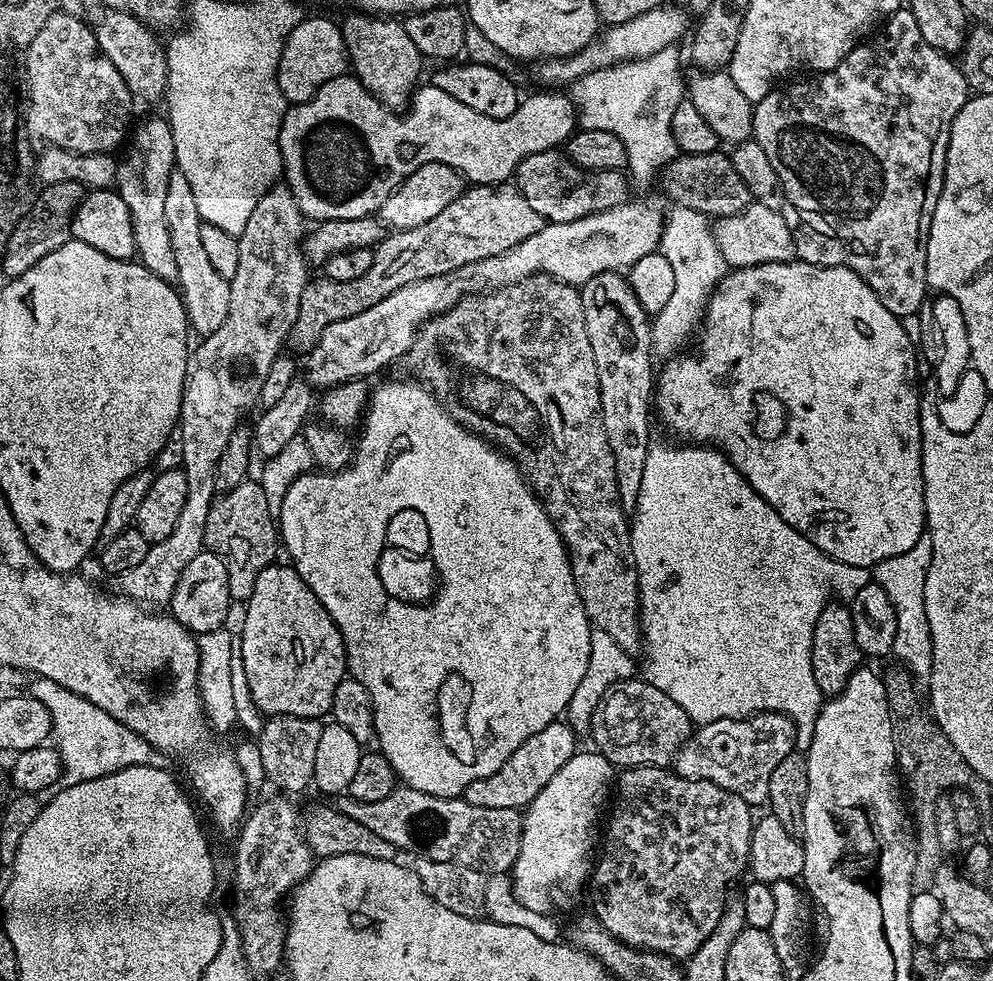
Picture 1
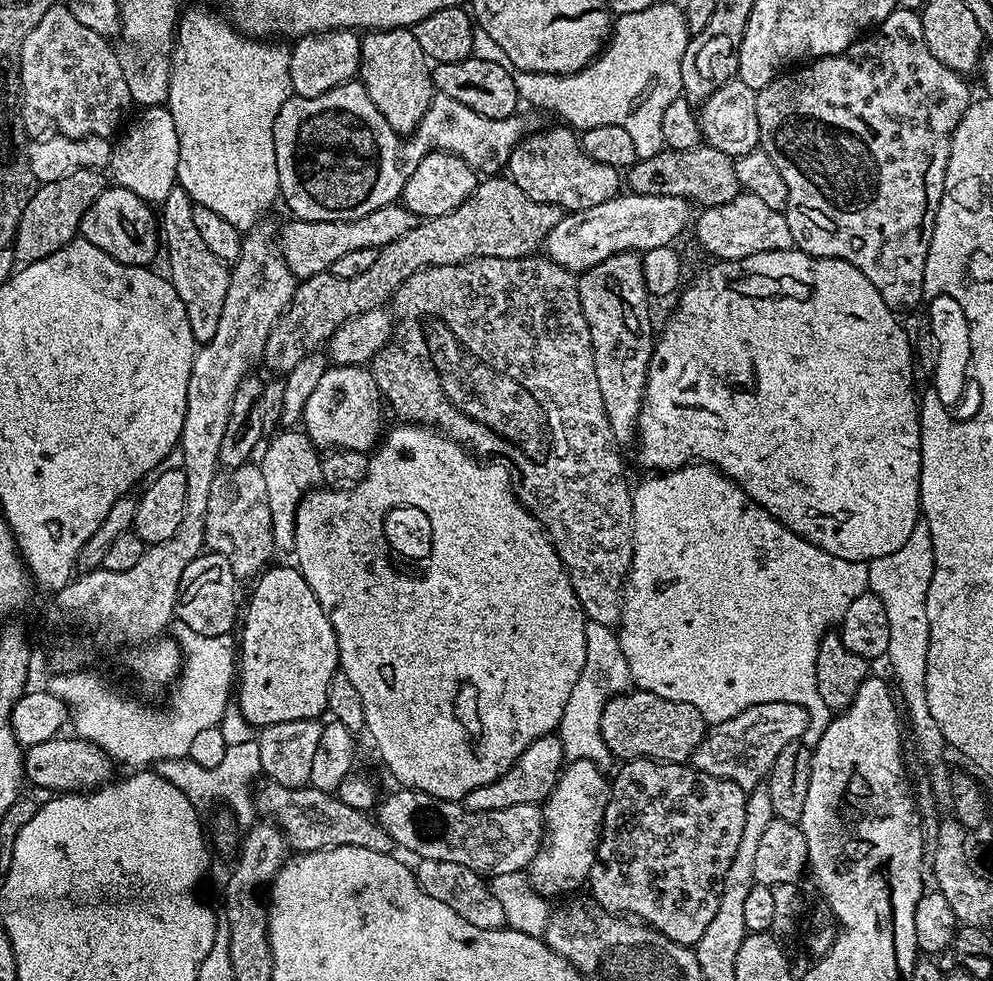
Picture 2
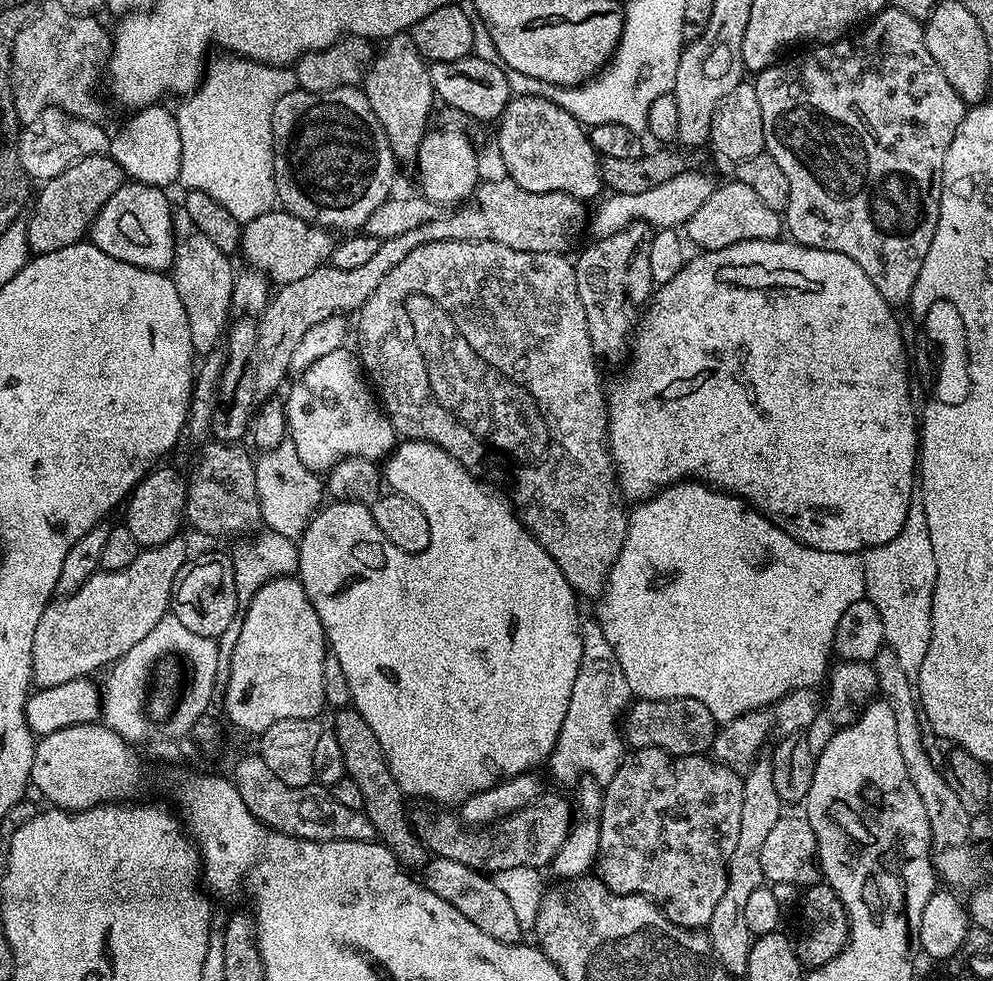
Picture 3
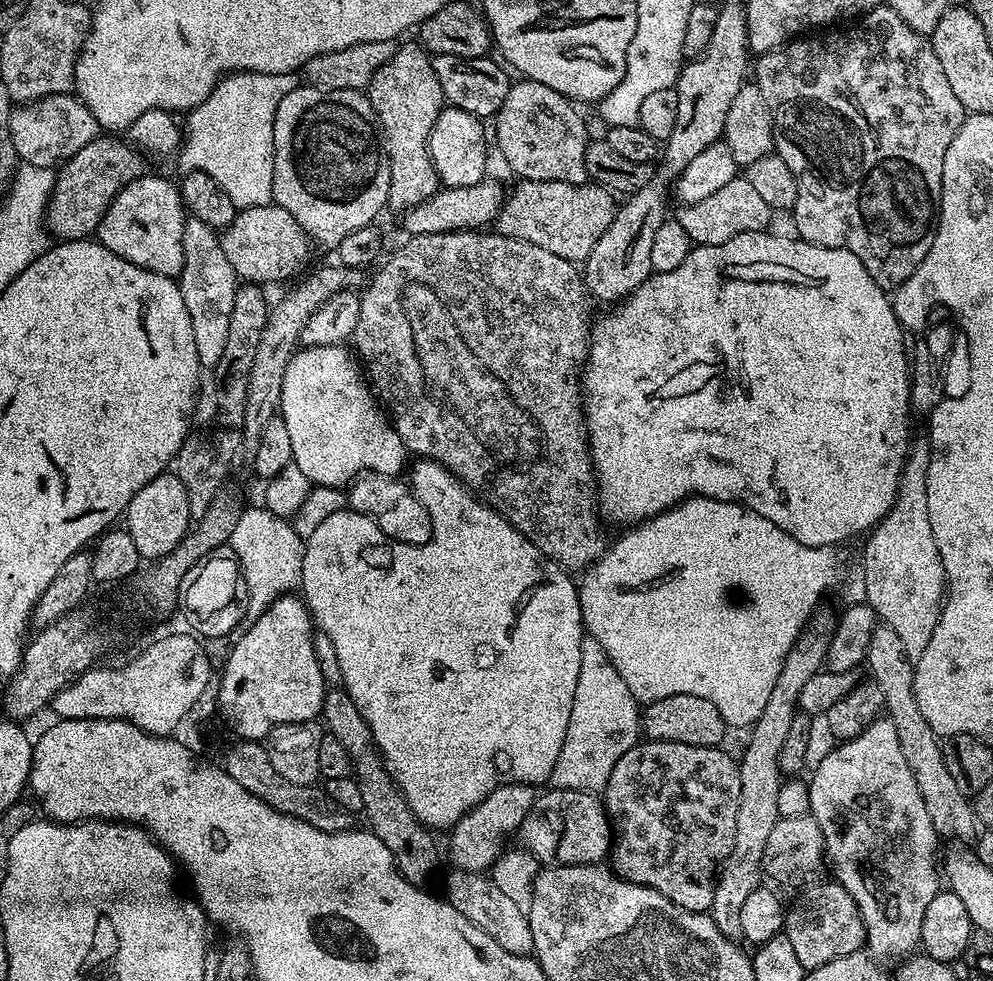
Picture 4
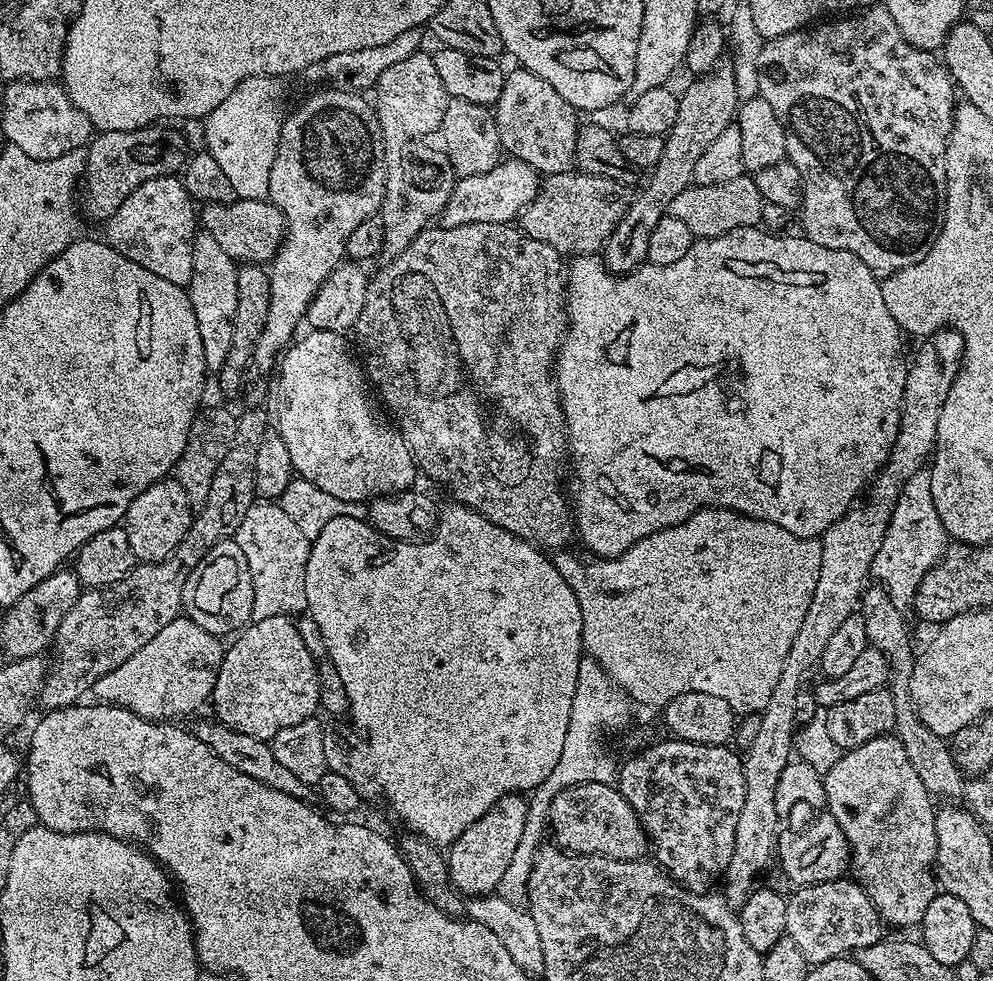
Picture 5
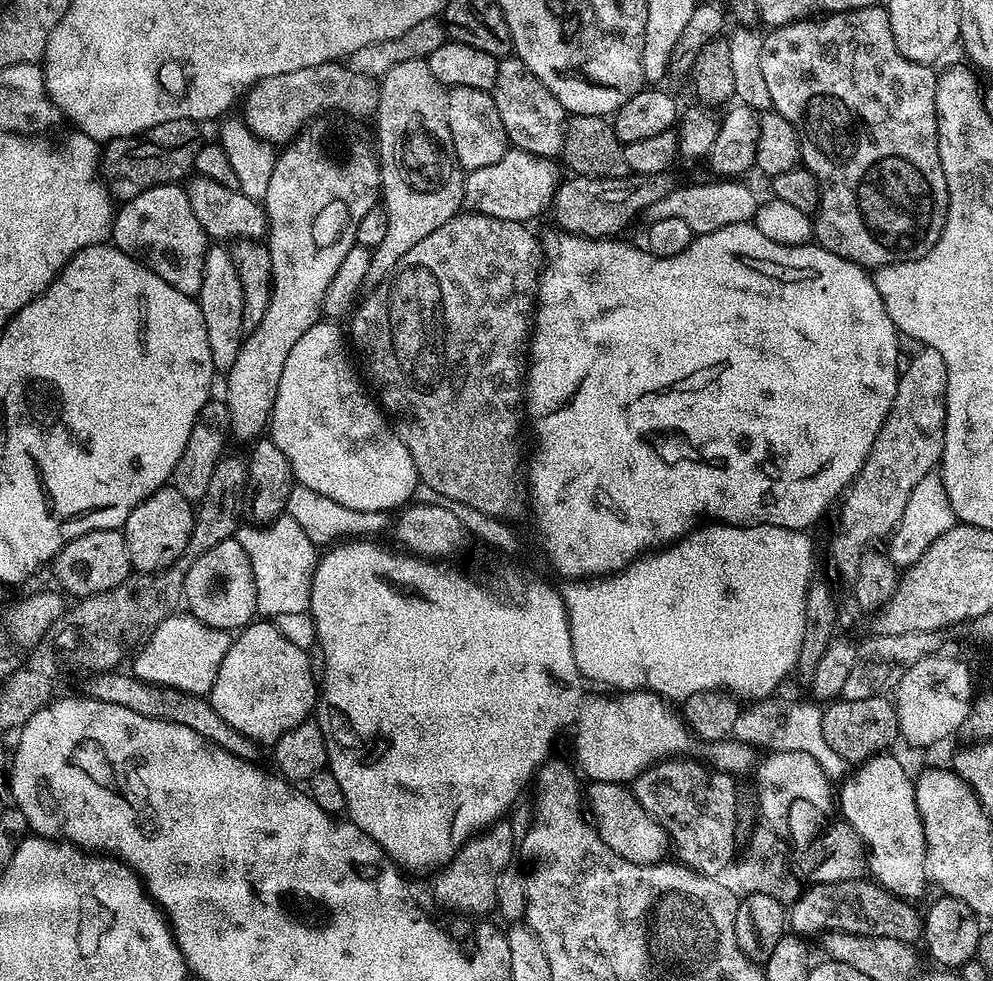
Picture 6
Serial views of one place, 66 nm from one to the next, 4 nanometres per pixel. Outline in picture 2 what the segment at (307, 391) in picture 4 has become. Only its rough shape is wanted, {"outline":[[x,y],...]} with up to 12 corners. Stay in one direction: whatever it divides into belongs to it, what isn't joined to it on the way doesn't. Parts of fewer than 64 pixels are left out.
{"outline":[[328,366],[302,428],[317,449],[368,454],[382,439],[367,367]]}

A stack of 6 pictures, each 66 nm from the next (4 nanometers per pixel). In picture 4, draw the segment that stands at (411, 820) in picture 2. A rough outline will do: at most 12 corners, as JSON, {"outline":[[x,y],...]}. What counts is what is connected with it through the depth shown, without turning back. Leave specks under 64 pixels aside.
{"outline":[[551,787],[518,833],[544,866],[601,863],[614,843],[603,799]]}

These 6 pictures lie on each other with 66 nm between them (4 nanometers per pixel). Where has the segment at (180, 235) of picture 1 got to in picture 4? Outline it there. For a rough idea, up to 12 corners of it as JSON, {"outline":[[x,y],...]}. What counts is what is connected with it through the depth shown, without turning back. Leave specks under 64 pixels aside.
{"outline":[[185,219],[178,277],[201,369],[226,346],[238,277],[217,229]]}

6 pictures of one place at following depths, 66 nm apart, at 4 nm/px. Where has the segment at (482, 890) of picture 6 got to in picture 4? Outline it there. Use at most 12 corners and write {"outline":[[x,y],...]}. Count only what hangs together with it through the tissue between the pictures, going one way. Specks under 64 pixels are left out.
{"outline":[[495,788],[452,825],[457,869],[484,874],[519,833],[538,795]]}

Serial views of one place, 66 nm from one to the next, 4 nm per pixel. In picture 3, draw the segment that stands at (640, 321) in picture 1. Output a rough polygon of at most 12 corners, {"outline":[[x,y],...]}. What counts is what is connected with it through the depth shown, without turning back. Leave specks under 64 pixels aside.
{"outline":[[643,222],[575,257],[601,361],[623,365],[654,292]]}

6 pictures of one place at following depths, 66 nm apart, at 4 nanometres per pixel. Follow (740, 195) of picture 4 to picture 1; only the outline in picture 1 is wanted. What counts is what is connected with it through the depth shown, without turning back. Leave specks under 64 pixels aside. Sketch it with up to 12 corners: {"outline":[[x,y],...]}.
{"outline":[[753,202],[712,233],[729,269],[797,259],[787,215]]}

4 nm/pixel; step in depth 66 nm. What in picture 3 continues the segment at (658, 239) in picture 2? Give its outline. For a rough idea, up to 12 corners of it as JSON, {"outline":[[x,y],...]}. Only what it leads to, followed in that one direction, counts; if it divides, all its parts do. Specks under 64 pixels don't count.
{"outline":[[685,170],[642,194],[599,201],[590,220],[603,238],[637,222],[679,229],[714,181]]}

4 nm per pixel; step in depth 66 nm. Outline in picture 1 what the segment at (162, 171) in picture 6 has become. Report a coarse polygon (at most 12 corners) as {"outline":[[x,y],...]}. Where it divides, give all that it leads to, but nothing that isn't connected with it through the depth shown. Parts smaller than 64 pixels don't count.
{"outline":[[84,185],[39,189],[2,254],[5,277],[72,239]]}

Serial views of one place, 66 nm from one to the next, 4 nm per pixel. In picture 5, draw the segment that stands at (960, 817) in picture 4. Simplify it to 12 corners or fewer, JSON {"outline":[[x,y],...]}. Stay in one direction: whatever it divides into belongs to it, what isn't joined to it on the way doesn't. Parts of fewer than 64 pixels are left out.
{"outline":[[879,586],[859,611],[871,647],[886,658],[894,735],[922,786],[936,798],[956,792],[945,737],[916,714],[910,694],[917,653]]}

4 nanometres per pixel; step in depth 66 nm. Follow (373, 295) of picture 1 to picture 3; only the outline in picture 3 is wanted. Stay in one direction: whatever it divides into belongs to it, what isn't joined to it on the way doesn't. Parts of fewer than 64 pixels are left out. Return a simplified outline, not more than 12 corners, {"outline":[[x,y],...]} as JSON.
{"outline":[[507,178],[381,241],[361,268],[279,285],[258,320],[257,393],[279,393],[306,330],[359,310],[418,246],[564,254],[585,201]]}

